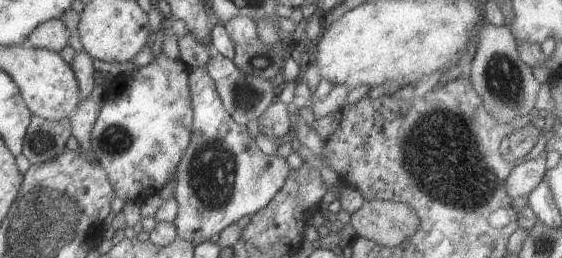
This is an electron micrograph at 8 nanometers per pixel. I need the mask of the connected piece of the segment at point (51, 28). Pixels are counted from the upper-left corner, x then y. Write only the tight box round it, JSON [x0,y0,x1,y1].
[26,20,76,51]

